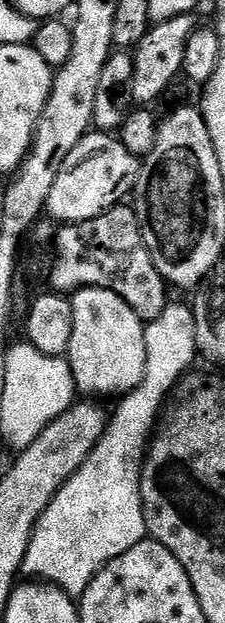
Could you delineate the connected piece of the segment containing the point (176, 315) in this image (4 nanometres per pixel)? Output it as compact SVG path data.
M166 303L163 314L145 324L145 369L141 381L120 397L121 405L111 412L105 432L91 454L81 463L76 474L55 493L47 510L43 510L41 517L37 519L33 533L29 535L29 545L20 567L22 573L29 575L26 577L37 582L54 584L69 596L80 598L94 576L106 564L131 550L131 546L135 546L140 540L146 539L145 519L141 509L141 462L145 459L147 445L154 435L155 425L166 403L165 394L177 386L182 377L192 369L189 367L193 360L197 359L192 307L188 303Z

